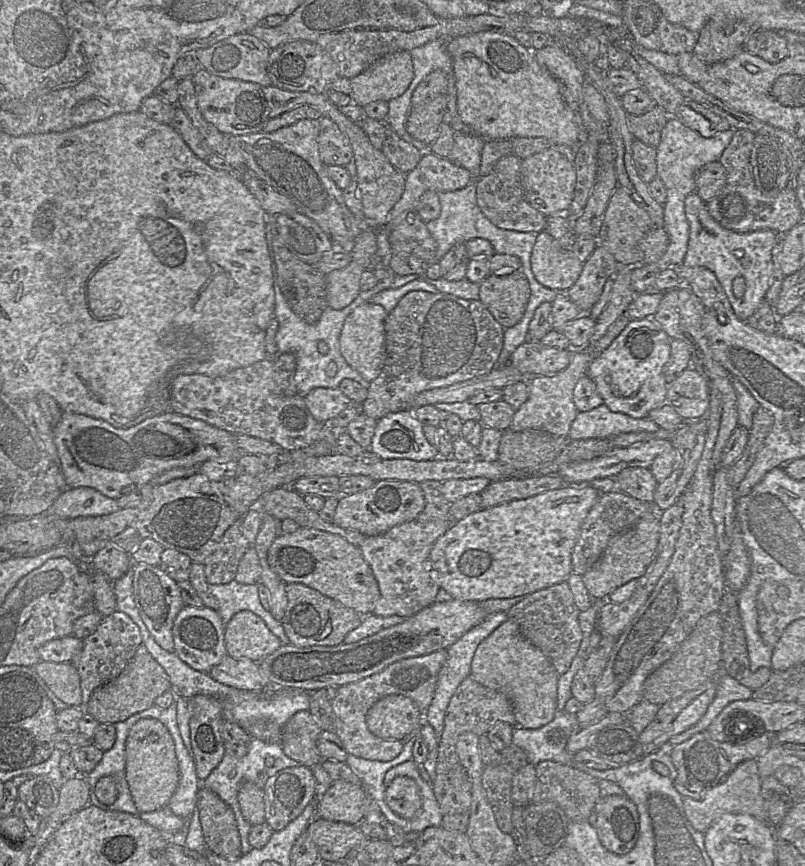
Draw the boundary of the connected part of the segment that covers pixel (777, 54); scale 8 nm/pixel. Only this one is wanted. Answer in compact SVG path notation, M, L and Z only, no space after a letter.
M774 30L754 31L745 40L744 50L769 63L778 63L789 56L786 38Z

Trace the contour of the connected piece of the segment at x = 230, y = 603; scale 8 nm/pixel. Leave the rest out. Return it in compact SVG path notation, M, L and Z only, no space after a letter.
M233 580L227 584L208 584L208 588L218 601L217 613L224 627L237 612L248 610L259 616L283 645L290 644L281 622L277 621L262 606L259 599L258 584L242 584Z

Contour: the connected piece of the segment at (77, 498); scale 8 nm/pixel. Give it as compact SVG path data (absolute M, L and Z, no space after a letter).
M78 487L63 491L53 505L39 515L75 519L104 516L119 509L115 499L111 499L90 487Z

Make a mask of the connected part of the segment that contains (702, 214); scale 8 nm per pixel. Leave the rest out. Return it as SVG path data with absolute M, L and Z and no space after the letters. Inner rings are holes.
M696 192L685 198L684 207L689 223L689 241L682 264L686 267L705 267L712 271L737 318L747 321L765 301L773 272L772 249L777 240L776 232L764 229L740 233L726 229L713 219L707 210L706 202ZM737 276L745 279L745 292L740 298L732 291L732 281Z

